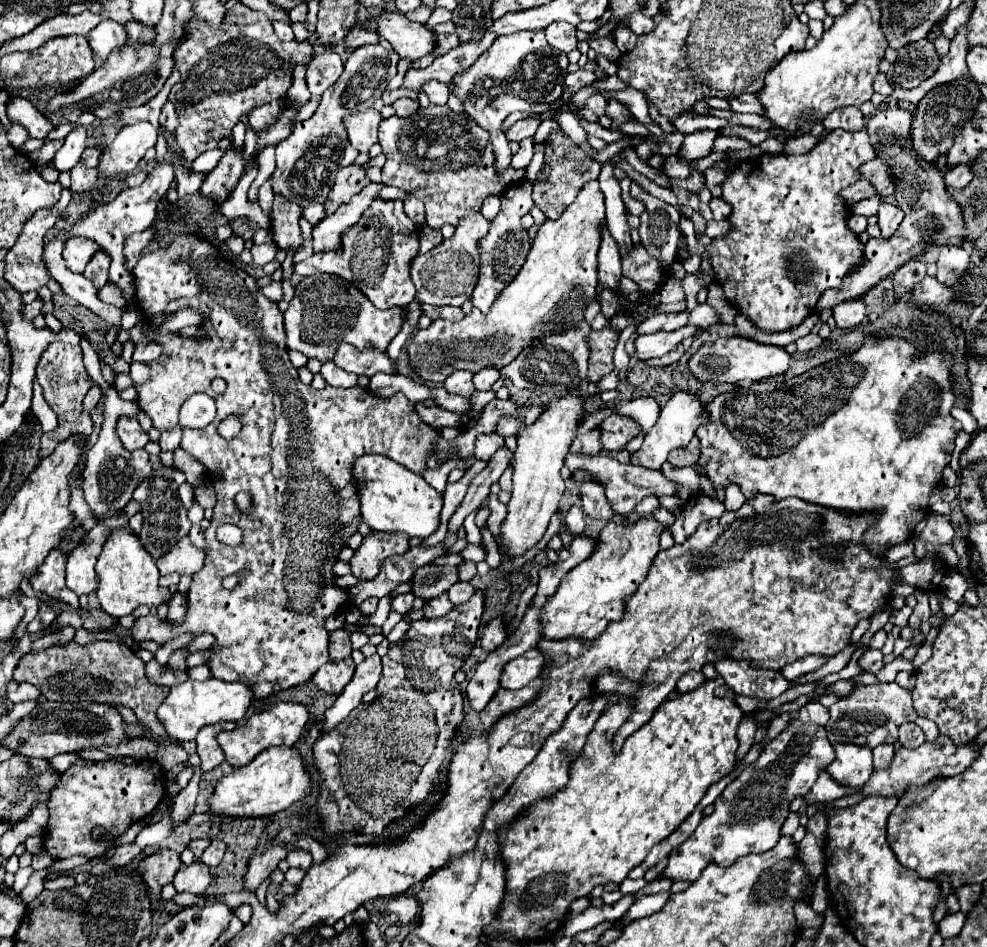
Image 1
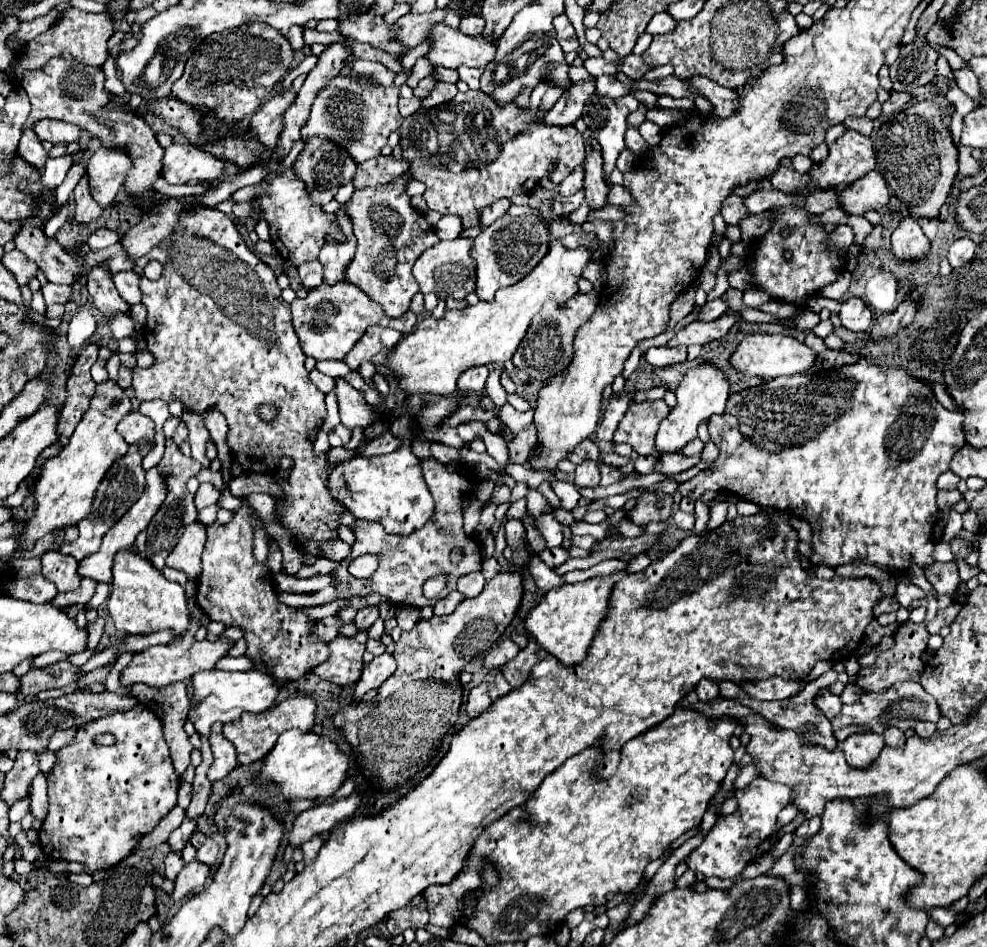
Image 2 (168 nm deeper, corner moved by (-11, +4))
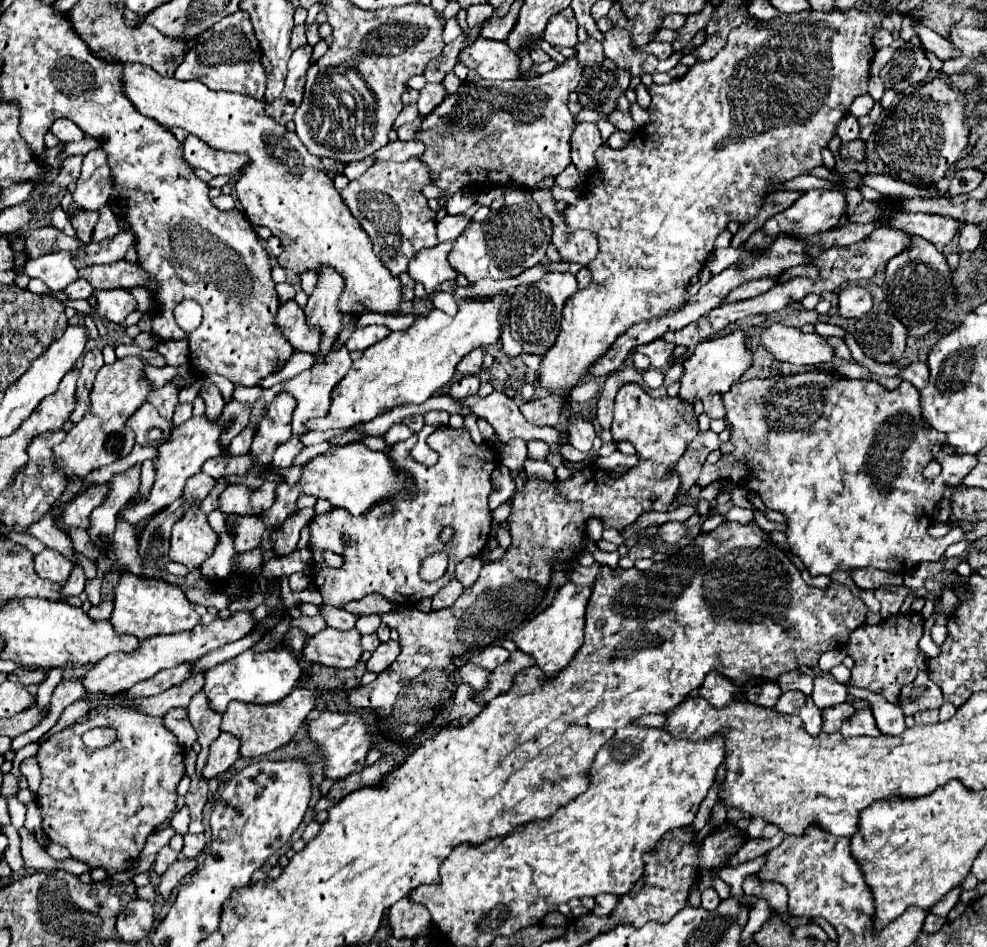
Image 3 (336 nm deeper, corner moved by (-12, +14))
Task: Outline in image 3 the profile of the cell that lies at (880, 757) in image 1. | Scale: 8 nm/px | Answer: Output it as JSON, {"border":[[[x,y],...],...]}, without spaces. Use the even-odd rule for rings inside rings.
{"border":[[[846,684],[848,694],[854,698],[862,698],[868,700],[872,704],[872,714],[876,718],[876,726],[880,728],[882,734],[890,734],[890,736],[900,736],[906,730],[904,724],[904,714],[896,704],[886,702],[884,698],[880,698],[878,694],[872,694],[870,690],[862,690],[862,688],[854,688],[850,684]]]}

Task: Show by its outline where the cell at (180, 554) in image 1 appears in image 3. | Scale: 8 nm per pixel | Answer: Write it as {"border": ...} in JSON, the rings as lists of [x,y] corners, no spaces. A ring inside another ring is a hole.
{"border":[[[190,508],[174,526],[170,540],[170,560],[184,564],[188,570],[200,568],[218,544],[218,534],[210,528],[200,508]]]}

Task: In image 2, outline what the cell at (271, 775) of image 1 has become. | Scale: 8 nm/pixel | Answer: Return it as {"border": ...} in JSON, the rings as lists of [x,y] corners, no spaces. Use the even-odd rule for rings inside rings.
{"border":[[[287,730],[279,736],[275,748],[265,758],[259,780],[265,784],[273,782],[273,786],[285,798],[291,798],[291,800],[329,798],[329,796],[335,796],[335,792],[347,780],[347,770],[349,770],[349,756],[343,754],[329,736],[315,734],[315,732]]]}

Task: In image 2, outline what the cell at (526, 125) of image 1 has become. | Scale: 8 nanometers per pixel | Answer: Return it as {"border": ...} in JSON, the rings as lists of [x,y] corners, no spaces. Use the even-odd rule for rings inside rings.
{"border":[[[579,80],[573,82],[571,88],[557,100],[557,104],[545,114],[547,124],[557,124],[557,126],[567,126],[573,124],[585,106],[585,102],[591,98],[595,92],[595,80]]]}

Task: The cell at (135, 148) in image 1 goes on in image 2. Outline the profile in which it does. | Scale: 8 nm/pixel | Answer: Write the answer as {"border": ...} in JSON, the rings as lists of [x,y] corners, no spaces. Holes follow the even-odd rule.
{"border":[[[99,148],[87,162],[87,176],[91,184],[91,194],[95,196],[95,202],[101,204],[101,208],[107,208],[131,168],[131,160],[119,152],[119,150],[109,150],[109,148]]]}

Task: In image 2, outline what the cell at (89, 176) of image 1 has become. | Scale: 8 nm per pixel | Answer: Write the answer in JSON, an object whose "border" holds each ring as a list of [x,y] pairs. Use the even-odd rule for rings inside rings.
{"border":[[[83,176],[79,180],[79,184],[73,190],[73,220],[75,224],[89,224],[93,220],[99,218],[101,210],[99,204],[93,200],[89,184],[87,184],[87,176]]]}

